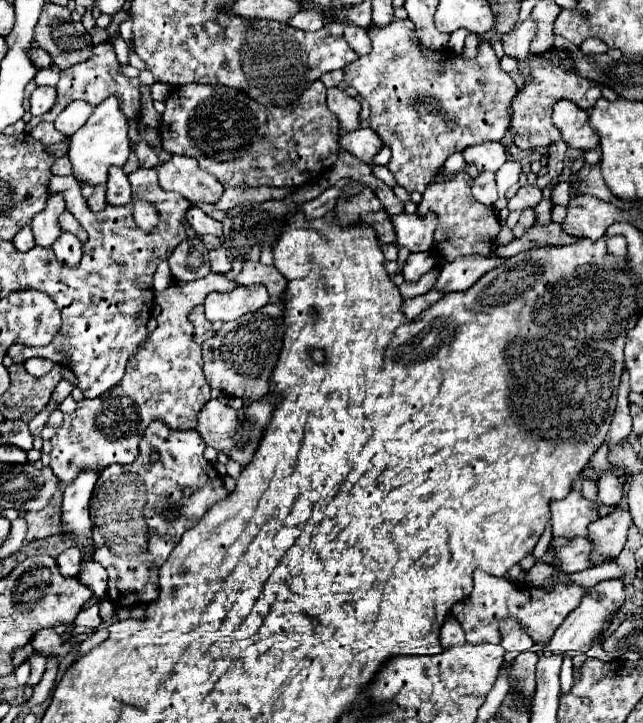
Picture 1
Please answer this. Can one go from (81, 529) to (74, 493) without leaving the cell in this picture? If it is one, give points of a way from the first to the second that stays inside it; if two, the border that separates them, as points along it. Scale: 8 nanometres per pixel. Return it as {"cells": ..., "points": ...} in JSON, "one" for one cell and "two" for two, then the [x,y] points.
{"cells":"one","points":[[76,511]]}

